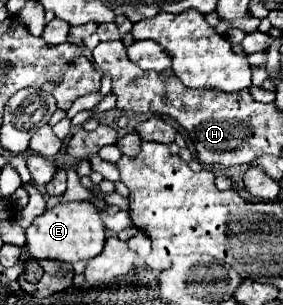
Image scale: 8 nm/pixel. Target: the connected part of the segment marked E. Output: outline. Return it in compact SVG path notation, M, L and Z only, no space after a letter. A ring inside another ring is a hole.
M61 202L51 210L45 210L33 220L25 230L27 234L27 254L33 260L59 260L59 262L77 262L91 260L101 254L105 244L105 224L91 202Z

